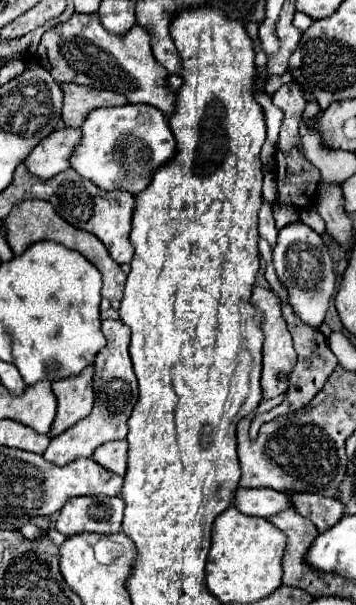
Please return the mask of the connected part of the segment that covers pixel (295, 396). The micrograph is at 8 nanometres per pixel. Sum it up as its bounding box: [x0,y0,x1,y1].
[249,303,337,439]

